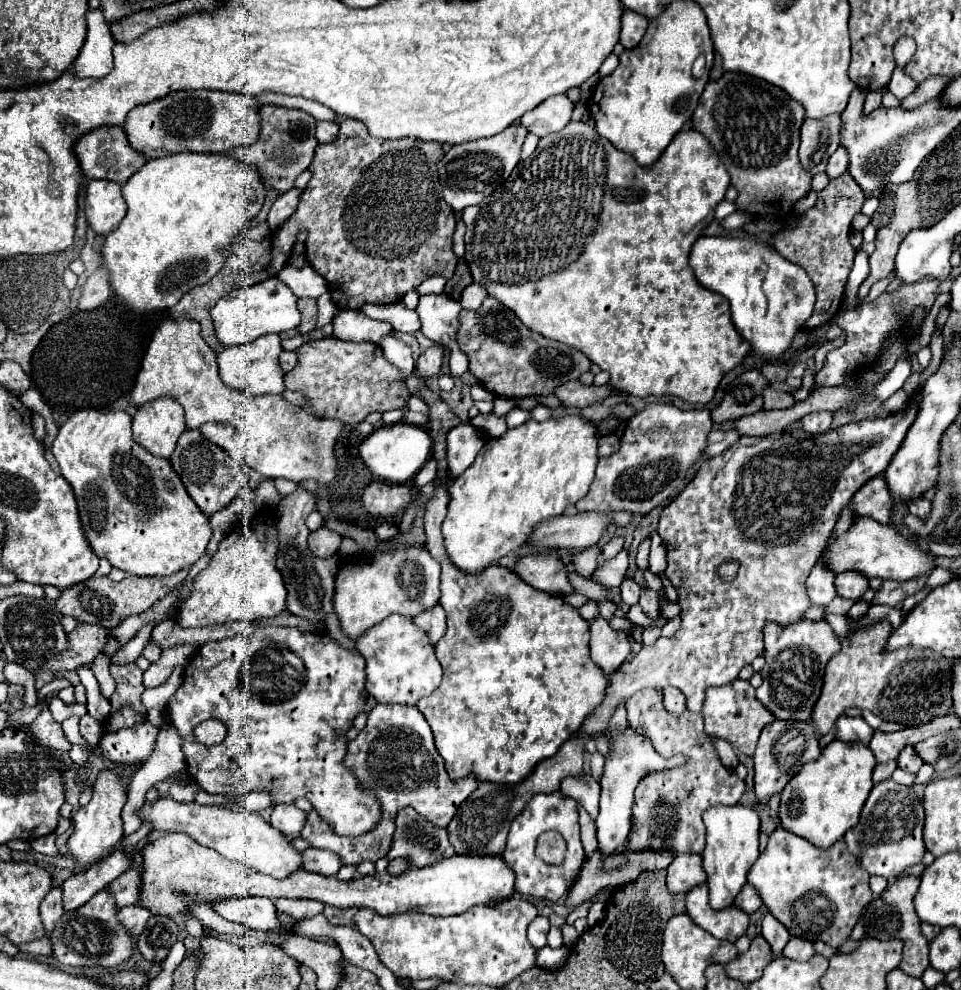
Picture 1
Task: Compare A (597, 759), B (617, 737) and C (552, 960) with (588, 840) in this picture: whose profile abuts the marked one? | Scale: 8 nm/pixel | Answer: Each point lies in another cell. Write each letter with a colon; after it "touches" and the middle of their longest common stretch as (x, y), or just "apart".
A: apart
B: touches (596, 834)
C: apart

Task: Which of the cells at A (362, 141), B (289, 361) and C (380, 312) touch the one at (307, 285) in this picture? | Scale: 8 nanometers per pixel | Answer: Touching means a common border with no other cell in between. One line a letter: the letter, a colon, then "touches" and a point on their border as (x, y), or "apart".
A: touches (320, 275)
B: apart
C: apart

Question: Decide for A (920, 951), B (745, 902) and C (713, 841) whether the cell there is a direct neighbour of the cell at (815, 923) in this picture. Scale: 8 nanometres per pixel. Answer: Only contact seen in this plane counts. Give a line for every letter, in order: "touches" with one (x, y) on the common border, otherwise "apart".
A: touches (865, 907)
B: touches (756, 891)
C: touches (750, 868)

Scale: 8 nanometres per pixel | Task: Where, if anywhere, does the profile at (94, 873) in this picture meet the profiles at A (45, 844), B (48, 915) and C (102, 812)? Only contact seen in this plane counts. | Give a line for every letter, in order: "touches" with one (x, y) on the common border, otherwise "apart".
A: apart
B: touches (61, 900)
C: touches (98, 862)

